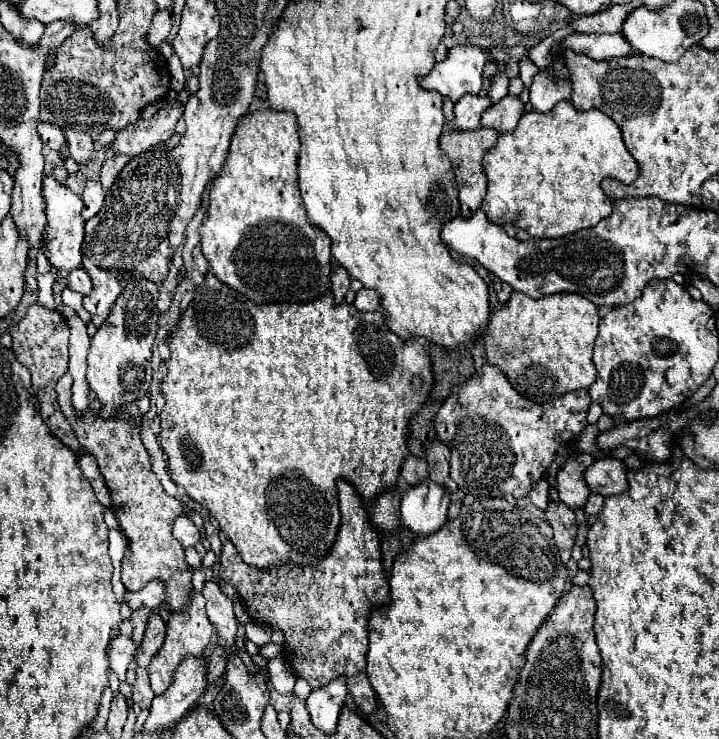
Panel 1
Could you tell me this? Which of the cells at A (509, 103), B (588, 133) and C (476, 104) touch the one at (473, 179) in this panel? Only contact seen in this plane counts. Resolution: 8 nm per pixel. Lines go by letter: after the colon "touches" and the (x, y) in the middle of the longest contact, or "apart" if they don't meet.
A: touches (491, 127)
B: touches (484, 170)
C: touches (464, 130)

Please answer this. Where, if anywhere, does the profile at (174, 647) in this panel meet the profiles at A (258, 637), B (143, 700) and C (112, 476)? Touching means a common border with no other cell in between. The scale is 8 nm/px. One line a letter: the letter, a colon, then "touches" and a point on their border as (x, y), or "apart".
A: apart
B: touches (149, 682)
C: touches (186, 604)

